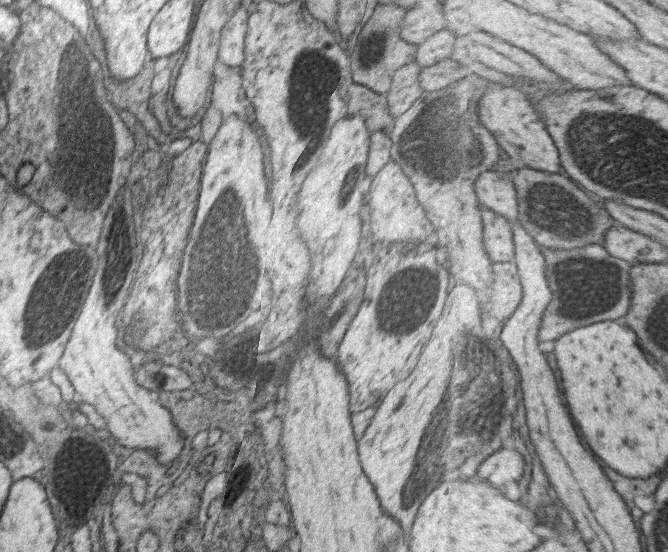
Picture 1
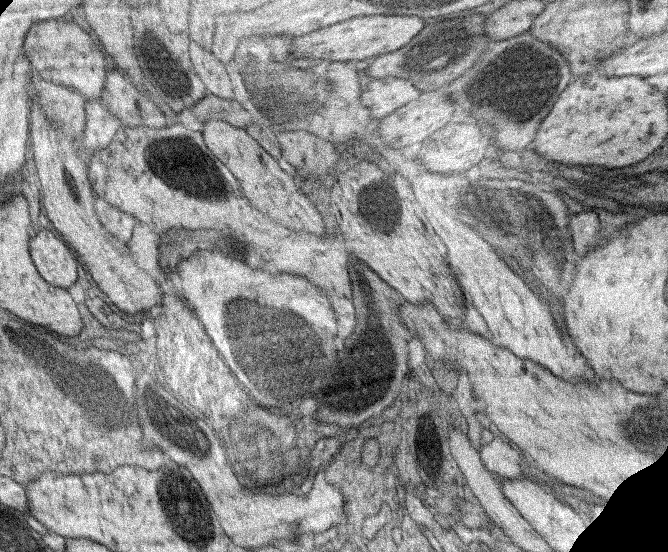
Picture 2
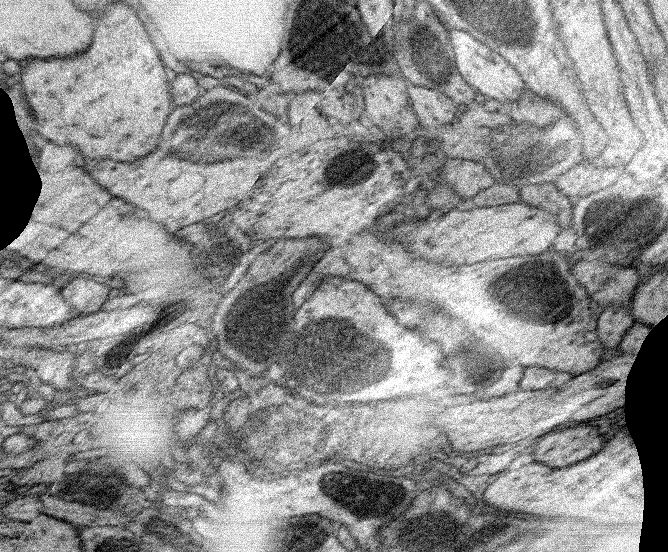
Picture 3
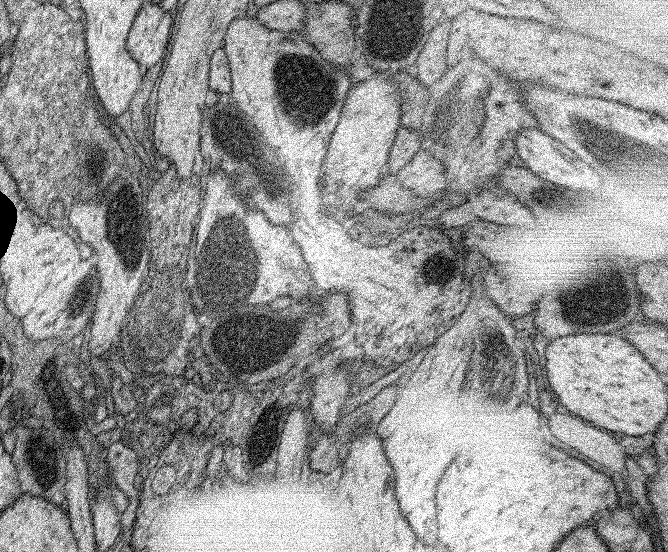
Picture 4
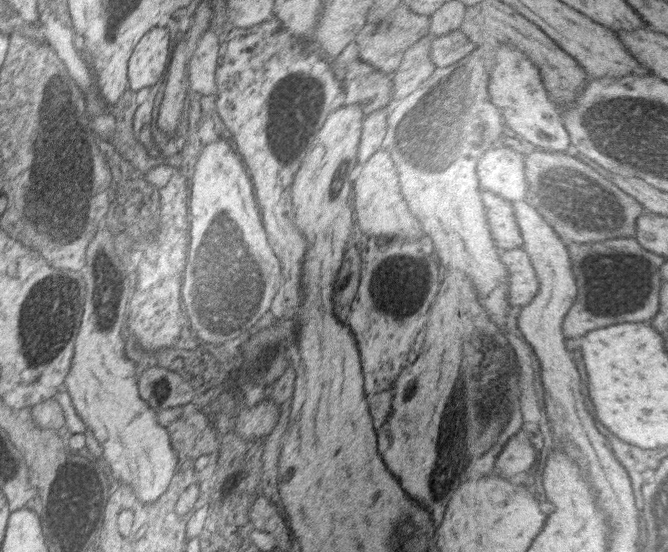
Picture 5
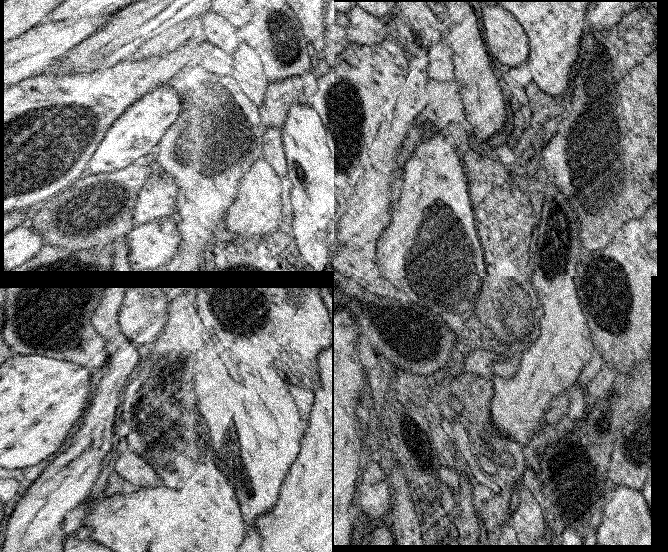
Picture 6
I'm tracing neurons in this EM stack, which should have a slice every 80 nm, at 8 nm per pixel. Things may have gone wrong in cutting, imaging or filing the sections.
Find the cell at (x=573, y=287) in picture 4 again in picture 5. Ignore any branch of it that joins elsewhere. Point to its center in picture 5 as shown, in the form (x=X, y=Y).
(x=618, y=281)

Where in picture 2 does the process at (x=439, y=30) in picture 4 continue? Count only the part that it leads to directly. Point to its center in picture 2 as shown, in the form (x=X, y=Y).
(x=211, y=72)

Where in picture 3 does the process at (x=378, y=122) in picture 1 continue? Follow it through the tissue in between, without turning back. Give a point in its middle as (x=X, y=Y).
(x=546, y=198)

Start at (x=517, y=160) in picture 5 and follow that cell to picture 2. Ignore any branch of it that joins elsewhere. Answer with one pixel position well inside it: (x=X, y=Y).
(x=388, y=95)

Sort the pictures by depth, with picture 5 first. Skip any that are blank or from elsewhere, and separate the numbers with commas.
5, 1, 6, 2, 3, 4

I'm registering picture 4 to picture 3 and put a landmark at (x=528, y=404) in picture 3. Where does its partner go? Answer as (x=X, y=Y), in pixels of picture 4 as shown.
(x=189, y=82)

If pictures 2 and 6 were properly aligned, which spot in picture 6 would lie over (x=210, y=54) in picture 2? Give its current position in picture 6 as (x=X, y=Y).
(x=228, y=55)

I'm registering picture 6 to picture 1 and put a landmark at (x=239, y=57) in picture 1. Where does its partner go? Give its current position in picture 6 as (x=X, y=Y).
(x=439, y=73)

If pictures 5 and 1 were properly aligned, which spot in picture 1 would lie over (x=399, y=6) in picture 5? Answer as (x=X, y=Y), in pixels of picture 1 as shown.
(x=381, y=35)

